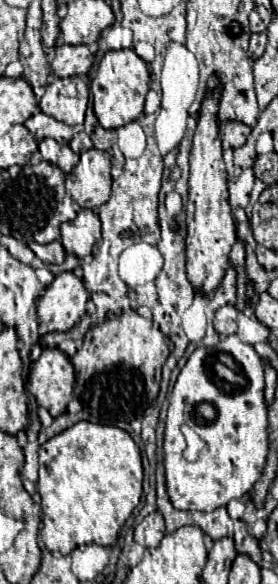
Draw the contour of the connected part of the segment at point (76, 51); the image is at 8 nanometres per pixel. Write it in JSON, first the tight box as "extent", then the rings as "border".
{"extent":[52,45,92,77],"border":[[[56,45],[54,49],[54,61],[52,71],[58,77],[72,77],[72,75],[84,75],[92,67],[92,53],[86,45]]]}

